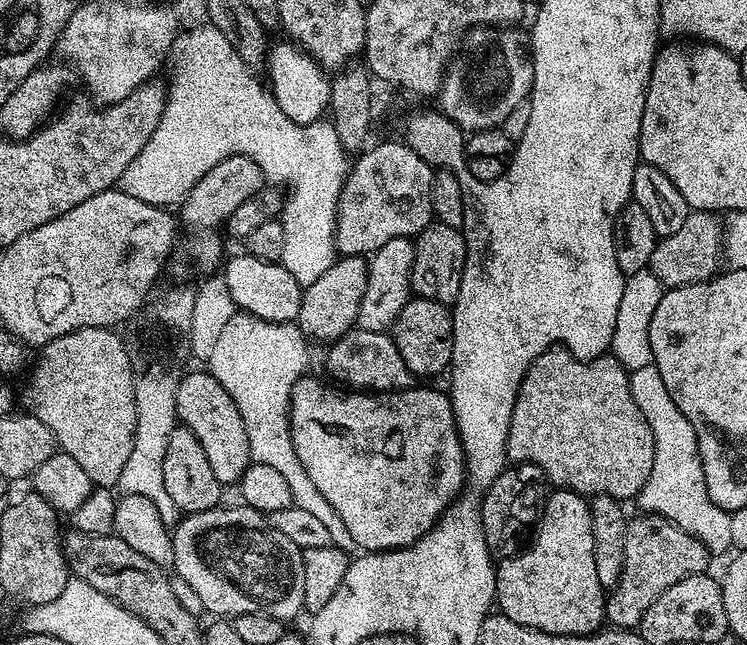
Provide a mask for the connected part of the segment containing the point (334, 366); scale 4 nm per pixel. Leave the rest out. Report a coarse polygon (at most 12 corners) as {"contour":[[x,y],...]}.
{"contour":[[388,332],[331,341],[333,381],[362,392],[413,387]]}

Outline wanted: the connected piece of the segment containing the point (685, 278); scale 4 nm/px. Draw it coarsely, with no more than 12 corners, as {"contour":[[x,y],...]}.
{"contour":[[689,211],[657,239],[650,270],[665,289],[717,275],[719,215]]}

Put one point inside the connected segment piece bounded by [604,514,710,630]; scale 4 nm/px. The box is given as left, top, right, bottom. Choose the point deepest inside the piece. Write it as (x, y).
(658, 553)

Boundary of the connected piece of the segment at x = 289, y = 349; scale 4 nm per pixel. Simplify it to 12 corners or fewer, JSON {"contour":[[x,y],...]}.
{"contour":[[240,310],[206,364],[242,414],[253,461],[332,544],[346,522],[294,454],[292,387],[309,371],[299,323]]}

